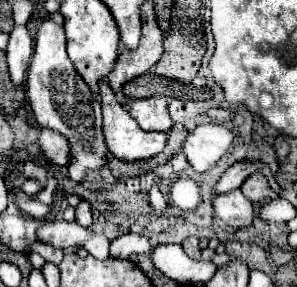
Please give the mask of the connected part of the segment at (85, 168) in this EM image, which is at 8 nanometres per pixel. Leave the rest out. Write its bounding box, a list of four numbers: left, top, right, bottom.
[26,19,110,183]

